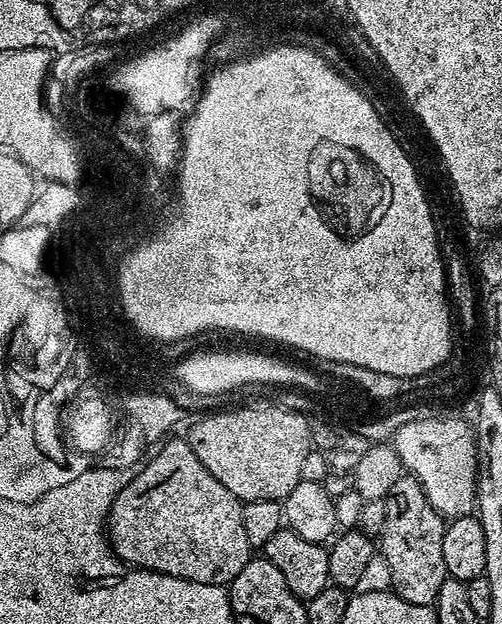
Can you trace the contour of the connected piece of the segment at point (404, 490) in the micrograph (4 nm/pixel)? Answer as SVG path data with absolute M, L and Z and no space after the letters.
M404 475L393 483L384 500L384 529L377 536L378 552L389 563L391 589L394 596L409 603L434 606L441 585L447 580L445 554L441 552L441 539L445 539L447 526L443 514L429 503L421 483L415 477Z

